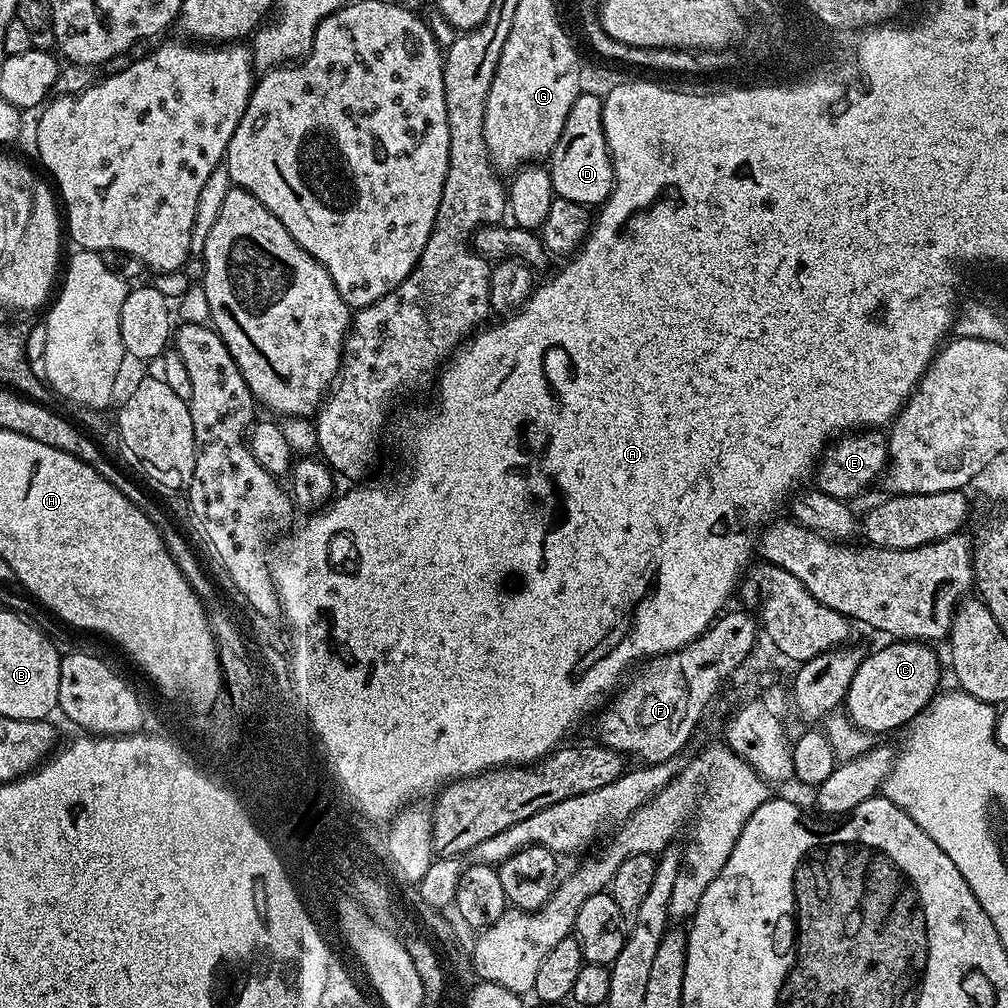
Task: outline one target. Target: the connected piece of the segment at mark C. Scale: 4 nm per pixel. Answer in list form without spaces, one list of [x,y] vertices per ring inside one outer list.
[[[897,640],[877,652],[868,652],[855,671],[843,701],[848,719],[869,734],[911,725],[938,695],[940,660],[932,648],[935,647],[918,640]]]

